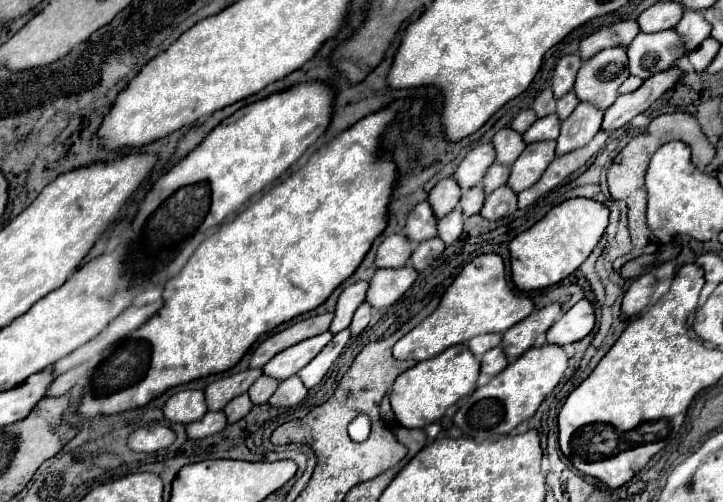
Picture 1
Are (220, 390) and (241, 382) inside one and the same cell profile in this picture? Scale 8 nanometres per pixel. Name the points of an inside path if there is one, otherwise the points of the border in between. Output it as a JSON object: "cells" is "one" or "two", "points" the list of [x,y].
{"cells":"one","points":[[231,382]]}

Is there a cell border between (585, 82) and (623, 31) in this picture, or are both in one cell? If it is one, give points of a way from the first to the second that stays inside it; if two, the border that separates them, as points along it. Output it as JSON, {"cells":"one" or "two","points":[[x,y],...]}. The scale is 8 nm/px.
{"cells":"two","points":[[583,61],[589,60],[590,58],[592,58],[592,56],[598,55],[598,52],[606,51],[608,48],[612,49],[617,47],[625,47]]}

